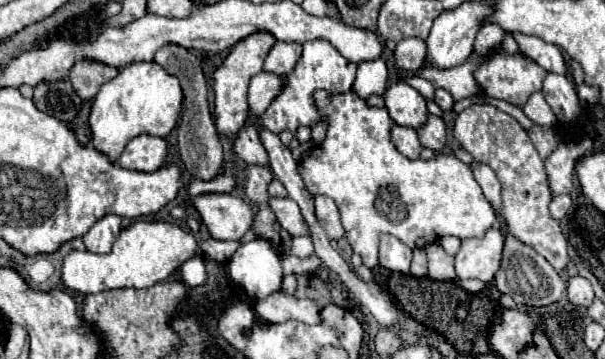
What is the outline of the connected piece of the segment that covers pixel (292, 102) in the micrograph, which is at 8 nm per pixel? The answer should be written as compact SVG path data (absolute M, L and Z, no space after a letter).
M315 39L303 43L301 59L295 63L293 71L287 73L283 79L281 93L273 99L273 103L265 109L265 113L259 117L259 129L269 129L275 135L281 135L283 131L295 133L297 127L315 127L321 119L321 113L315 105L313 93L317 89L323 89L329 93L329 97L345 93L353 87L355 73L357 73L357 63L345 59L329 41L325 39Z

